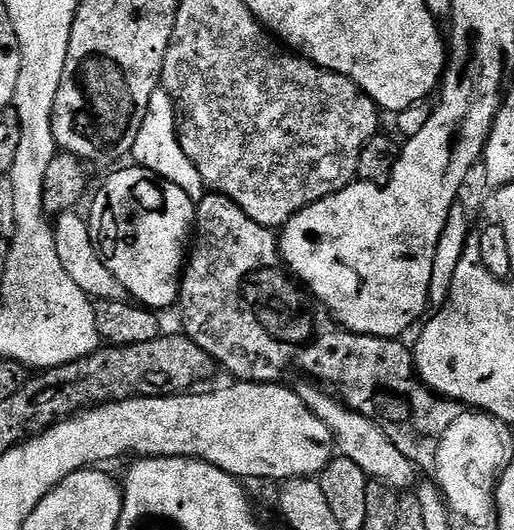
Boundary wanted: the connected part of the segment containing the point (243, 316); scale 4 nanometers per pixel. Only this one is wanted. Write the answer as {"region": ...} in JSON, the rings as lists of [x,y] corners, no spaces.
{"region":[[[205,193],[203,200],[196,203],[194,241],[180,279],[178,310],[184,313],[183,333],[194,340],[202,352],[209,354],[213,362],[223,369],[225,366],[233,374],[233,379],[242,382],[279,383],[284,370],[313,374],[317,378],[313,379],[335,391],[345,406],[376,419],[394,448],[403,452],[408,447],[408,434],[400,430],[400,422],[408,418],[408,390],[420,381],[413,351],[394,338],[353,334],[340,325],[303,285],[297,284],[281,262],[277,235],[269,227],[250,220],[250,216],[246,216],[246,212],[225,194]]]}

